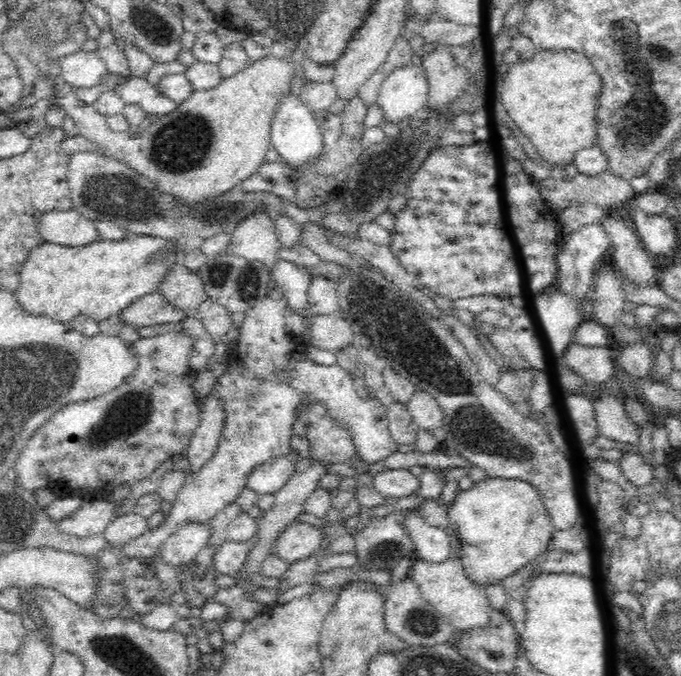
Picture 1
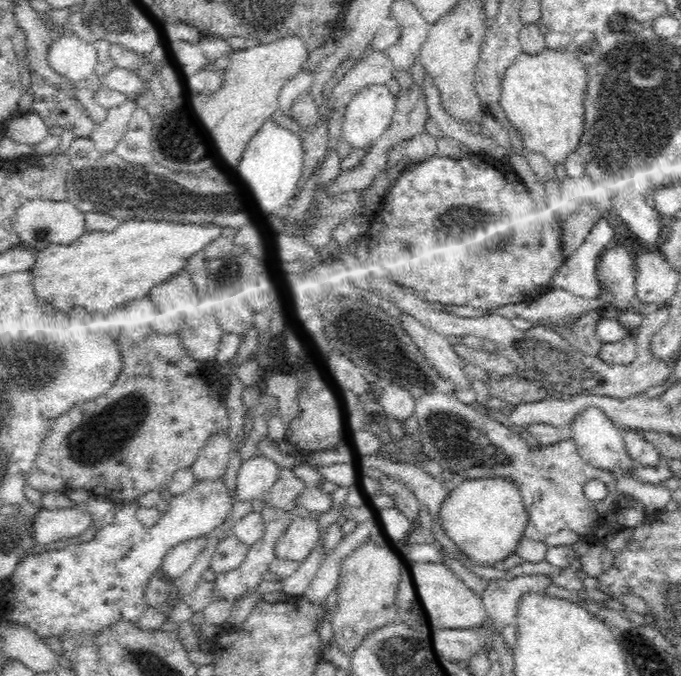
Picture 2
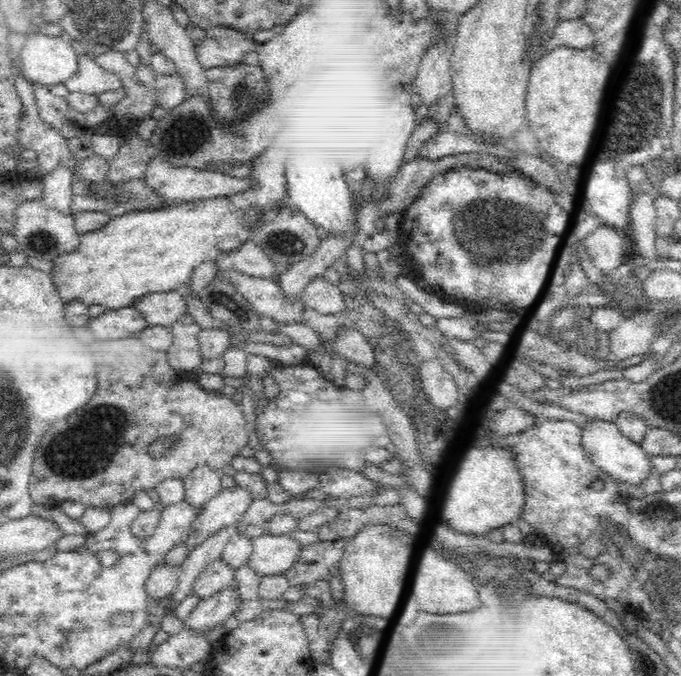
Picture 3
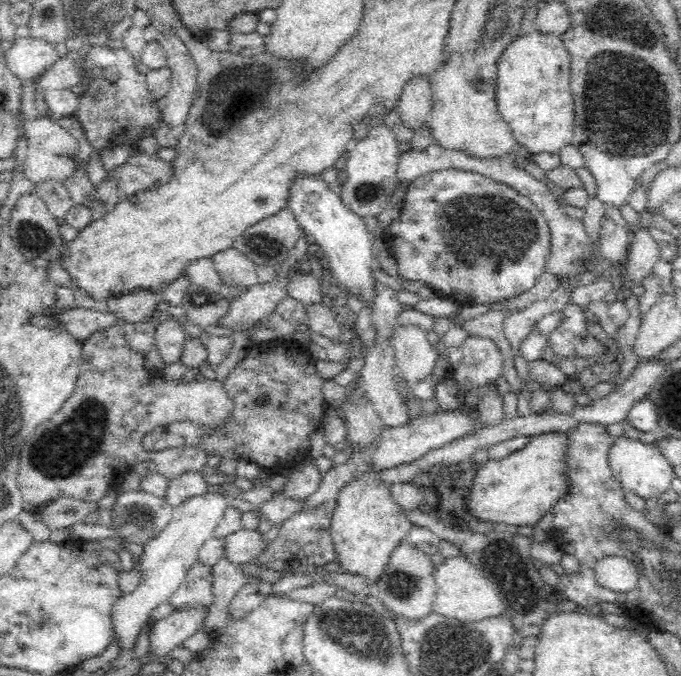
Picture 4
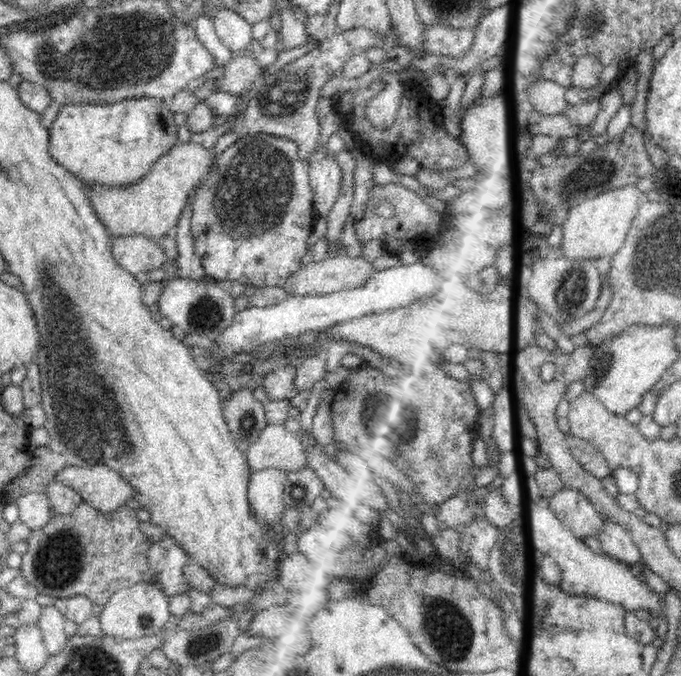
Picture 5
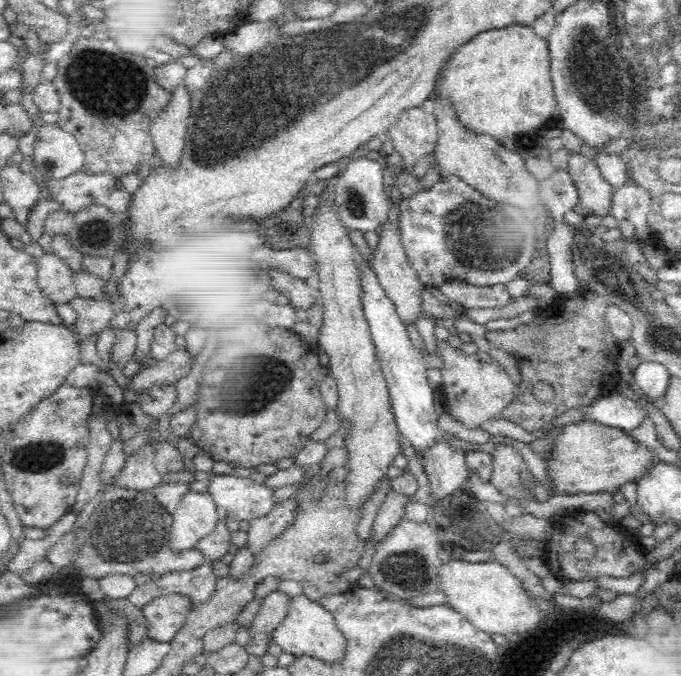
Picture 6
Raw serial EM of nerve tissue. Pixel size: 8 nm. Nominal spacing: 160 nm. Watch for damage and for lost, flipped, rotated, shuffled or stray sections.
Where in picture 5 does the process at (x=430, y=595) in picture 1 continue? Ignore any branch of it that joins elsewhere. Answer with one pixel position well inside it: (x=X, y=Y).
(x=595, y=230)

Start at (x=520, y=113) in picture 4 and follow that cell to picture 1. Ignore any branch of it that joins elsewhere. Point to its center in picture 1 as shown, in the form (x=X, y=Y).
(x=551, y=99)

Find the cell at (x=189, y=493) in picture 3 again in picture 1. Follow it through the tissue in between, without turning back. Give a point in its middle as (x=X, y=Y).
(x=205, y=441)

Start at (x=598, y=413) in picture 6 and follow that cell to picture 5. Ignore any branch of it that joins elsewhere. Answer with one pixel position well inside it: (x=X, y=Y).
(x=490, y=31)

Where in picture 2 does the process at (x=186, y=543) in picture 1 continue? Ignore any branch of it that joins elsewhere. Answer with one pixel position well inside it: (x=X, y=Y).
(x=178, y=560)

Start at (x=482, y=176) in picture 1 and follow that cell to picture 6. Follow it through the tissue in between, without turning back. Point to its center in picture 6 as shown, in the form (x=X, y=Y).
(x=452, y=232)

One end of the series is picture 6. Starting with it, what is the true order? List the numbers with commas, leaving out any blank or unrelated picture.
6, 5, 4, 3, 2, 1

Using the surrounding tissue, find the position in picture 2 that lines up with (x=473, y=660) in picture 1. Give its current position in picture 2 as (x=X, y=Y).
(x=457, y=666)

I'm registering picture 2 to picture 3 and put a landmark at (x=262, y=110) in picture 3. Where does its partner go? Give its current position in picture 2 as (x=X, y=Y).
(x=231, y=116)

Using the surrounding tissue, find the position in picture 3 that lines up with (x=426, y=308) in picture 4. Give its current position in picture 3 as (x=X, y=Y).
(x=443, y=314)

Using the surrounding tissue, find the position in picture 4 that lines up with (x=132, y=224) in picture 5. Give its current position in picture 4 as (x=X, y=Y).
(x=441, y=117)

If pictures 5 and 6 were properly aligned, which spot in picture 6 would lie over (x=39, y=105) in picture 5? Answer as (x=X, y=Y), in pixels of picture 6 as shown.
(x=550, y=14)

